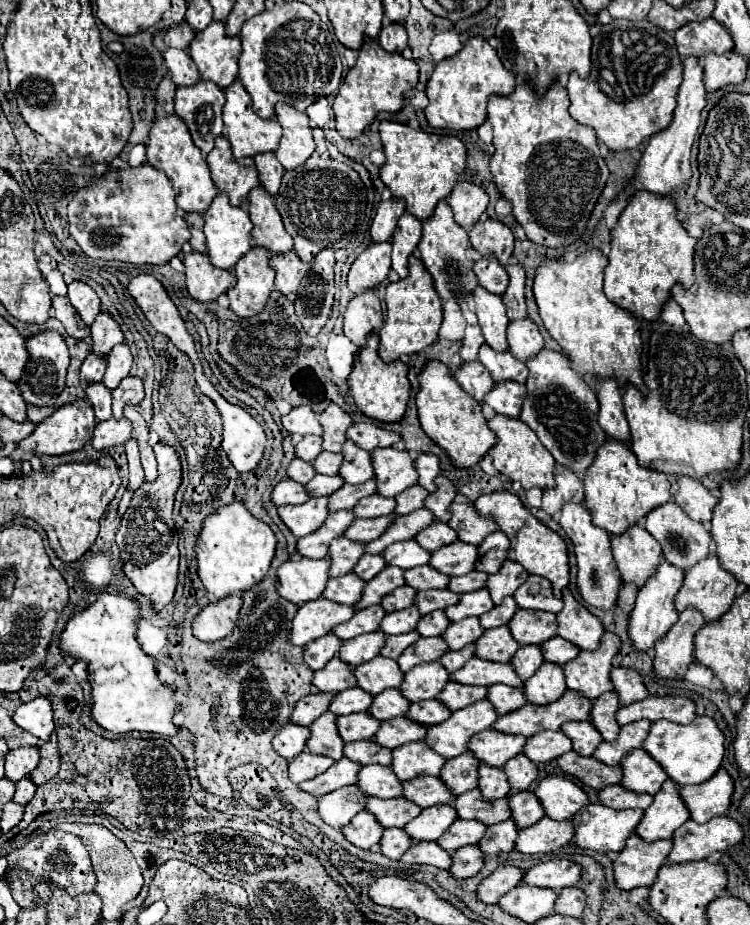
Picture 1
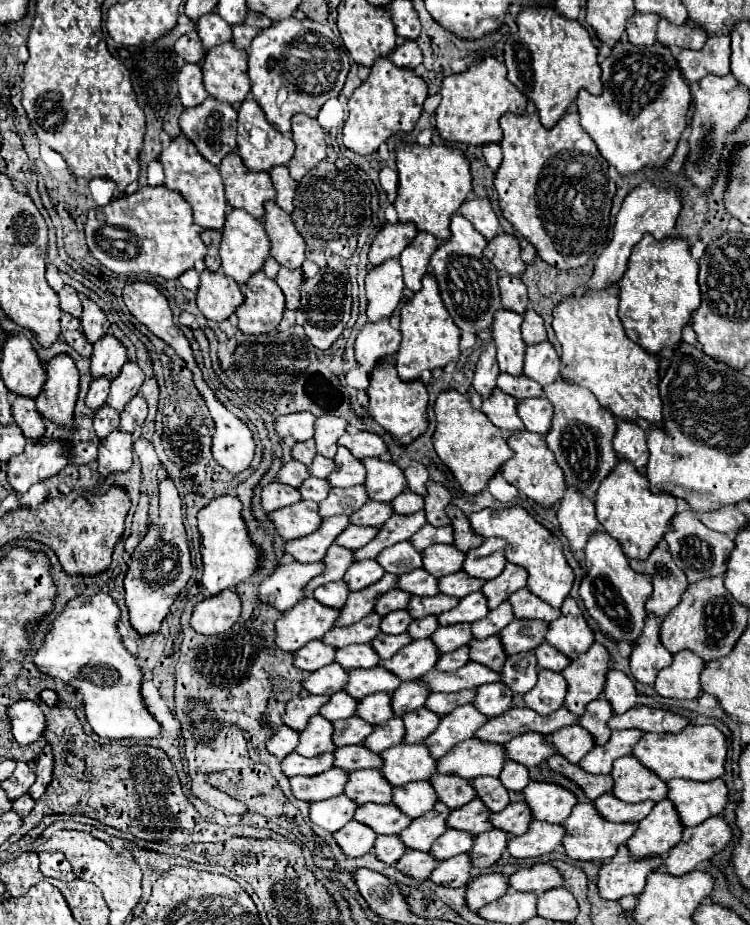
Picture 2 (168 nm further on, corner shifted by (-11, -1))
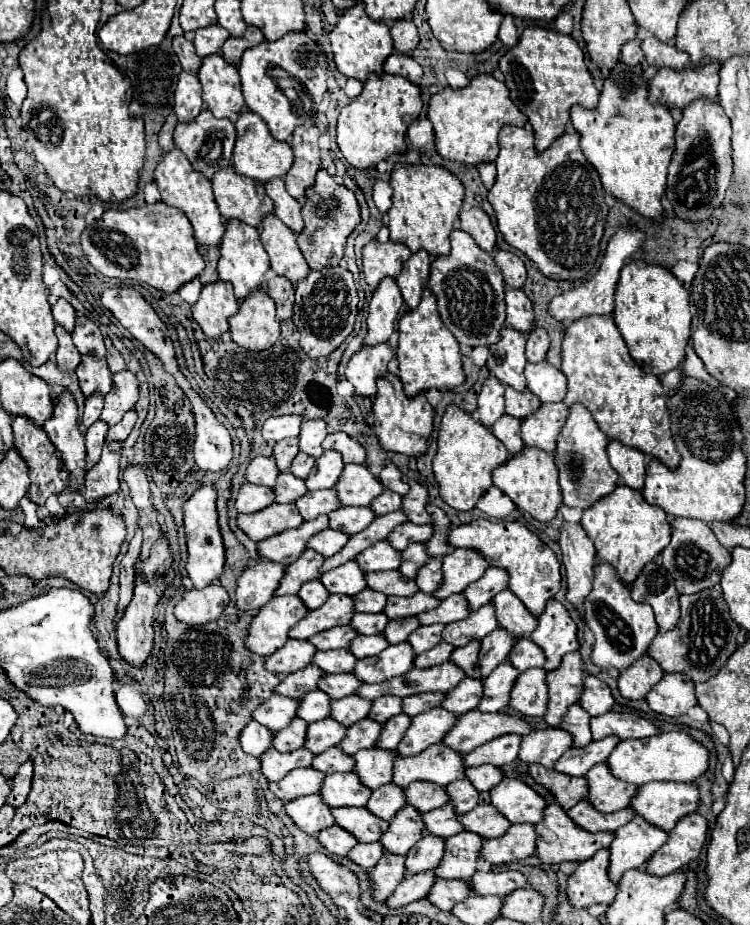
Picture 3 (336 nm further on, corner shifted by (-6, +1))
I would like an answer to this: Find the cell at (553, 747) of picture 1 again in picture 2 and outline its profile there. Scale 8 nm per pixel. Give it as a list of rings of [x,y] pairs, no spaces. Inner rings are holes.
[[[526,733],[520,735],[506,745],[508,759],[522,763],[526,767],[536,767],[542,761],[546,761],[550,755],[556,753],[556,747],[548,741],[548,735],[544,733]]]

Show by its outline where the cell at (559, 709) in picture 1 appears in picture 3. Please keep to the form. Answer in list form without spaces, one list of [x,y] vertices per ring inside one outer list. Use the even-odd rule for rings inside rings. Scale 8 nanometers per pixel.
[[[469,711],[463,717],[459,717],[459,723],[447,731],[443,737],[443,743],[451,747],[457,753],[469,753],[475,747],[507,733],[527,735],[531,733],[531,727],[525,719],[517,715],[505,715],[505,713],[481,713],[481,711]]]

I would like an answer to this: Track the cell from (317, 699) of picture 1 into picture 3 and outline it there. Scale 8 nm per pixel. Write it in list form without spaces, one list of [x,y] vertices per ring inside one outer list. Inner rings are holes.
[[[271,695],[271,699],[267,699],[259,707],[255,707],[251,717],[253,717],[253,721],[265,725],[269,731],[279,731],[289,725],[289,721],[295,717],[297,707],[299,707],[299,701],[295,701],[295,699]]]

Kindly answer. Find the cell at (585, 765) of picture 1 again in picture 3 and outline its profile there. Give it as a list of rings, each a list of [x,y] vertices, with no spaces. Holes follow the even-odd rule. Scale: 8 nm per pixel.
[[[539,763],[529,765],[527,773],[533,777],[533,781],[543,785],[565,811],[587,797],[587,781],[583,777],[571,777],[555,769],[545,769]]]

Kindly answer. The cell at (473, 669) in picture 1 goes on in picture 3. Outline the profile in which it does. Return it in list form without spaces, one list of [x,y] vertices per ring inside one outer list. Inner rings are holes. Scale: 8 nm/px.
[[[447,661],[443,665],[435,665],[429,669],[413,667],[411,671],[407,671],[407,675],[399,675],[399,677],[383,681],[383,683],[373,683],[373,685],[363,683],[355,695],[373,701],[383,695],[409,697],[409,695],[417,695],[417,693],[425,693],[425,691],[447,693],[461,679],[465,679],[465,673]]]

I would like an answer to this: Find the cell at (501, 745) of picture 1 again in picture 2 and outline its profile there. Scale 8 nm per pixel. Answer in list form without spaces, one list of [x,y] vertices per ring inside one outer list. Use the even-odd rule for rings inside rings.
[[[470,739],[456,745],[448,755],[438,759],[438,773],[452,773],[464,779],[476,779],[480,775],[498,777],[500,769],[506,763],[504,745]]]

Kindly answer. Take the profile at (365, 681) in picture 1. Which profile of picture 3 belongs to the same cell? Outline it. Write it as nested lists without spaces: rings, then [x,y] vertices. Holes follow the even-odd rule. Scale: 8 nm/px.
[[[353,673],[323,675],[323,679],[319,679],[319,689],[325,691],[331,699],[341,699],[341,697],[353,695],[359,685],[361,685],[361,681]]]

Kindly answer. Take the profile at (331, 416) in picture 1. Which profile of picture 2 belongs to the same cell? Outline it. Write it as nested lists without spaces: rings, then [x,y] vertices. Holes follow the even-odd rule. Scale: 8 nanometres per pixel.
[[[334,415],[318,417],[316,435],[314,435],[318,453],[324,457],[334,457],[338,449],[338,437],[346,433],[346,427],[348,423],[342,417],[334,417]]]

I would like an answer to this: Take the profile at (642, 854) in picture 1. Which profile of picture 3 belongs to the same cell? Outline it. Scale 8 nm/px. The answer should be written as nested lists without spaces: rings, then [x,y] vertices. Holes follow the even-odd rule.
[[[601,849],[591,859],[581,861],[573,875],[567,879],[567,899],[573,907],[589,907],[593,903],[609,905],[615,899],[617,885],[609,881],[607,875],[609,851]]]

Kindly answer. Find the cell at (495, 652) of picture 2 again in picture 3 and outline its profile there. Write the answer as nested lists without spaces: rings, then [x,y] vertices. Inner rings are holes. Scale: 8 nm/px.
[[[471,641],[465,647],[455,649],[451,653],[451,659],[449,661],[455,663],[457,667],[461,667],[467,677],[479,679],[481,673],[479,673],[479,667],[477,667],[477,659],[479,659],[479,641]]]

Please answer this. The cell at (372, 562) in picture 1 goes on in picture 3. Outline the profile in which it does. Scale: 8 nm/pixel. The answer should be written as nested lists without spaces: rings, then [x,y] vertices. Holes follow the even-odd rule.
[[[349,561],[337,569],[323,573],[321,583],[329,593],[337,593],[337,595],[357,595],[367,587],[363,571],[355,561]]]

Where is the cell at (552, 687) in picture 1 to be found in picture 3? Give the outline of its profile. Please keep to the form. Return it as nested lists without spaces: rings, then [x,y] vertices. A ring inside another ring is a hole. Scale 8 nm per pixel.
[[[527,669],[515,679],[509,707],[519,717],[543,717],[547,711],[547,685],[543,669]]]

